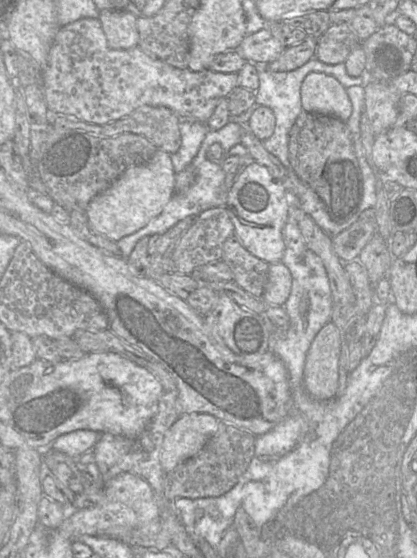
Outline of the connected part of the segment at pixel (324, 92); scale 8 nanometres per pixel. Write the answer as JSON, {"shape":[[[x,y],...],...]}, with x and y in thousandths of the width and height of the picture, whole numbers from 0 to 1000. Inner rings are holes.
{"shape":[[[746,129],[729,140],[722,183],[729,199],[801,208],[823,219],[844,204],[830,158],[806,140],[772,129]]]}

